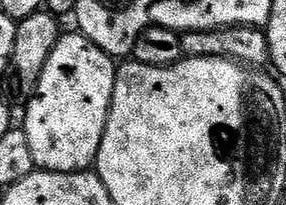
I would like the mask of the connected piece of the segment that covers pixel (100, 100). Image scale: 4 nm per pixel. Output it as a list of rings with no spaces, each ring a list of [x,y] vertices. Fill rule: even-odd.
[[[80,33],[62,34],[51,53],[41,74],[35,96],[28,102],[23,129],[31,143],[38,168],[42,171],[89,171],[97,162],[97,155],[103,145],[105,130],[109,124],[109,111],[113,107],[113,94],[119,70],[114,56],[109,55],[99,45],[95,45],[86,35]]]

